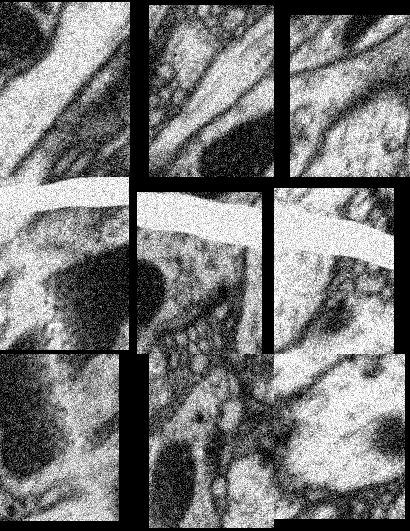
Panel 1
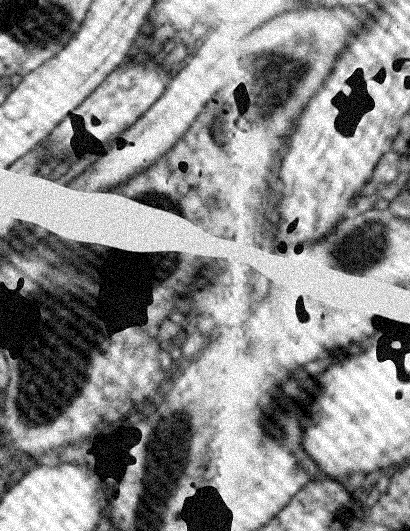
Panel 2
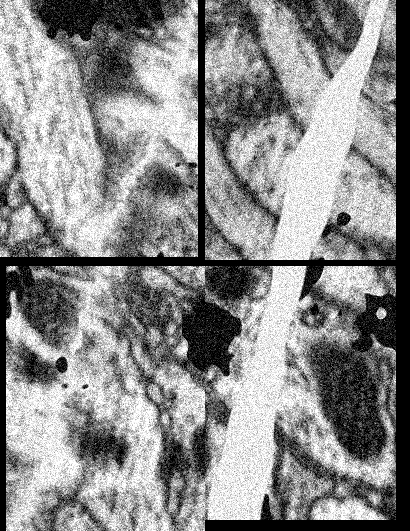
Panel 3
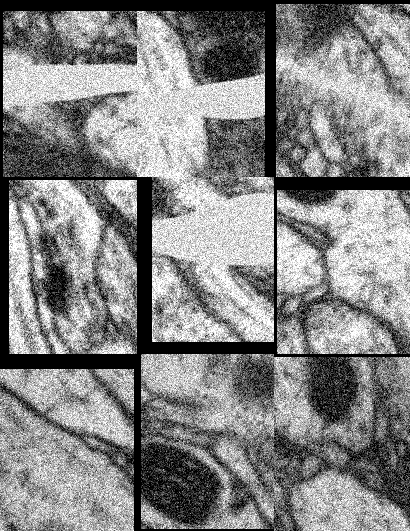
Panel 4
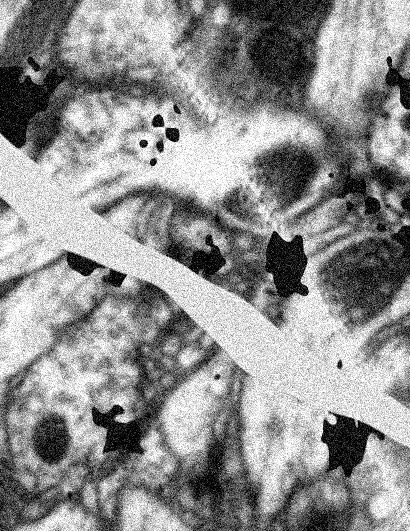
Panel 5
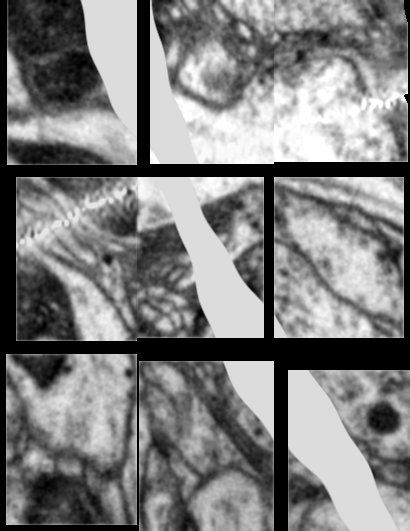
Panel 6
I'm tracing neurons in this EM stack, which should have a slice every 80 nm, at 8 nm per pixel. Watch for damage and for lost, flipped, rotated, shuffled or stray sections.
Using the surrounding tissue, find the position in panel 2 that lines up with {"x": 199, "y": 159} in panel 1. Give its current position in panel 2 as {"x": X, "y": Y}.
{"x": 211, "y": 120}

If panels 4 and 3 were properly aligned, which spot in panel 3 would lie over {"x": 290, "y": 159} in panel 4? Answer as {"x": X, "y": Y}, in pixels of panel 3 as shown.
{"x": 170, "y": 348}

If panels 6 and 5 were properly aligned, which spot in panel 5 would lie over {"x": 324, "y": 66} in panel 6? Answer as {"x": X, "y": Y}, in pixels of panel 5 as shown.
{"x": 86, "y": 103}

